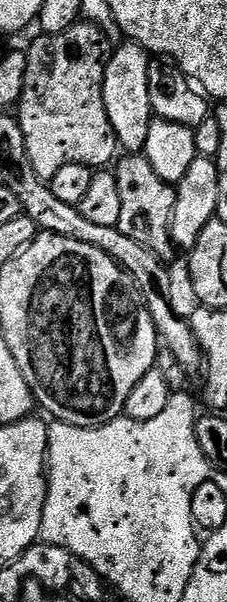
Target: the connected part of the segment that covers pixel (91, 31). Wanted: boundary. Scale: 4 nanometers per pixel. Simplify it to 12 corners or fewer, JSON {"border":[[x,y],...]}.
{"border":[[89,22],[38,34],[16,105],[50,181],[120,149],[104,110],[112,45]]}

